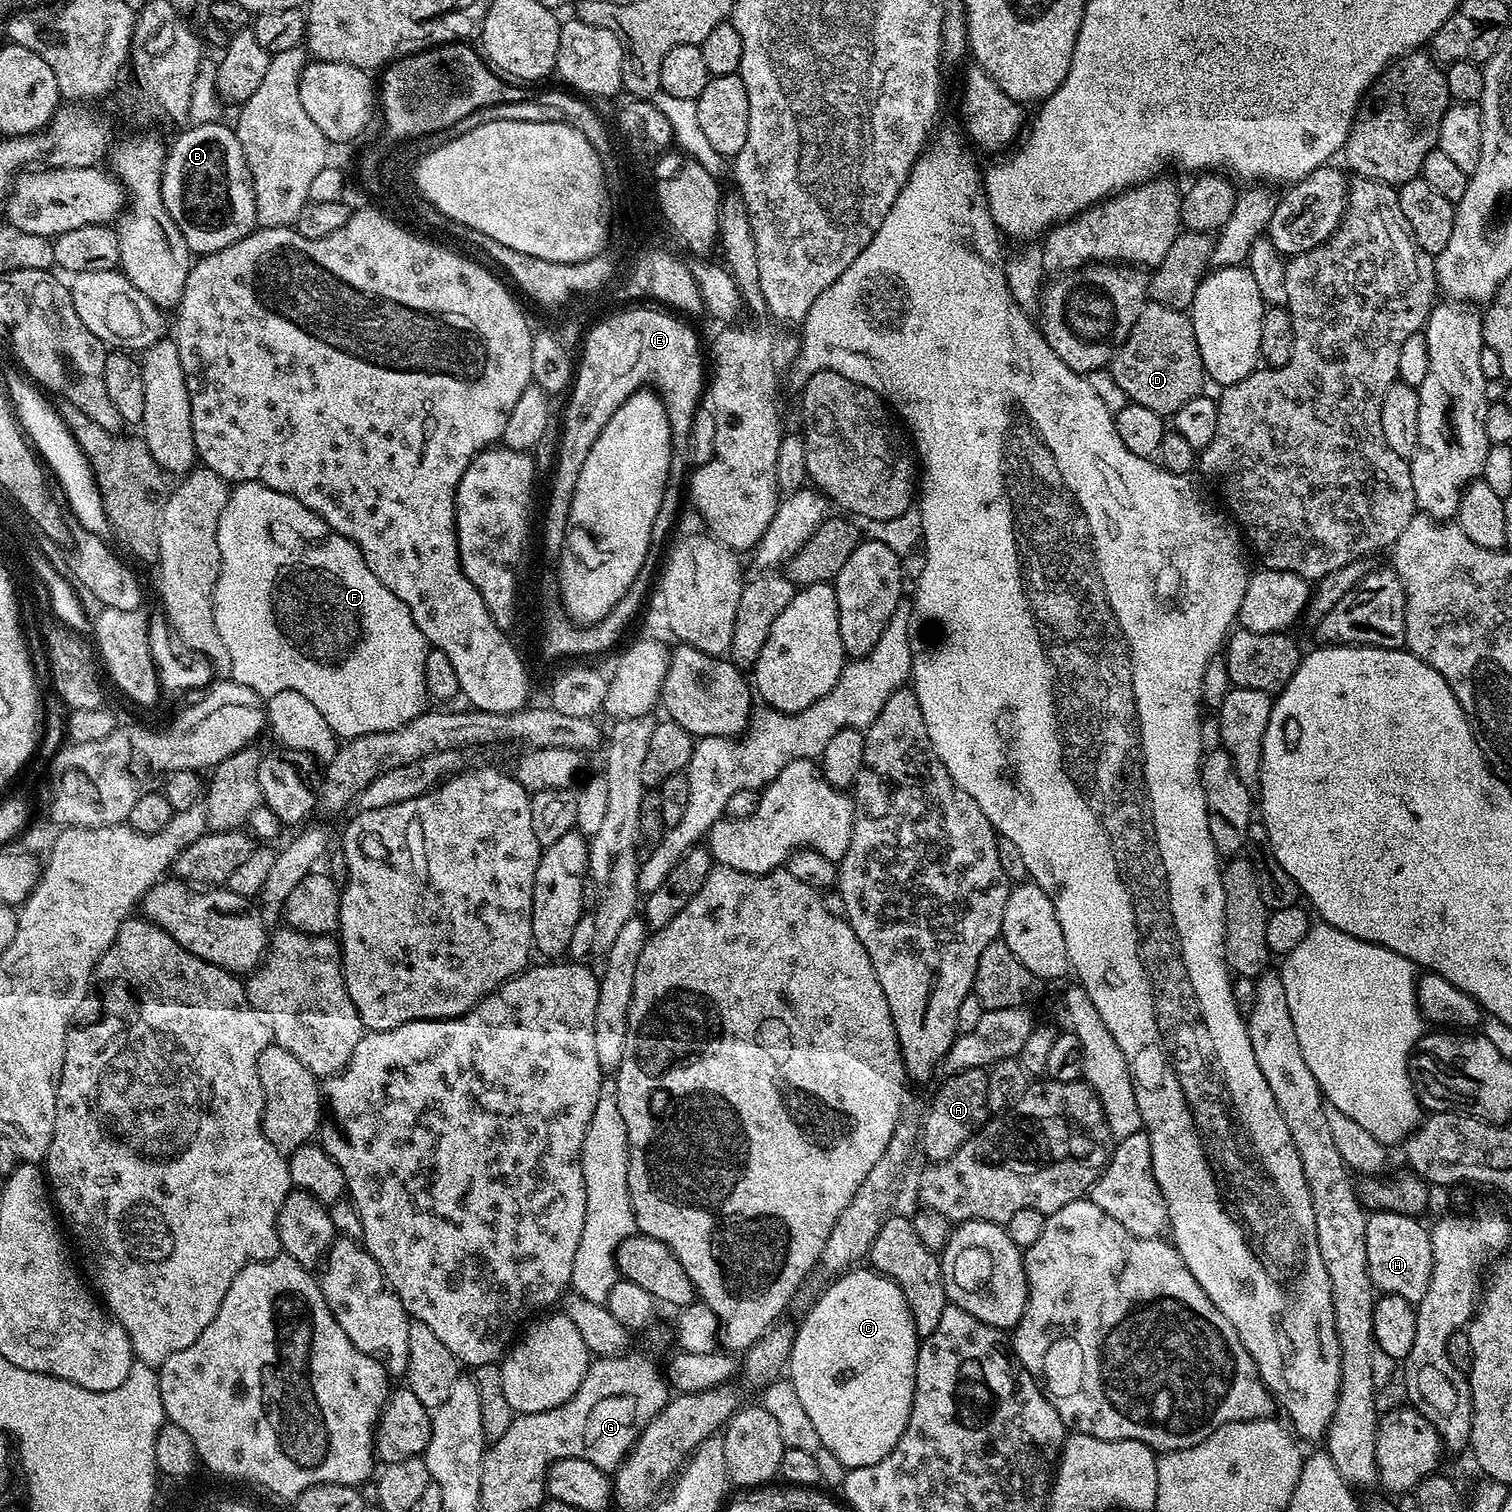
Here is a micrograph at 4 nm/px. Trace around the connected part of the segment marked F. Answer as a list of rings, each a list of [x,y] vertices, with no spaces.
[[[258,482],[238,484],[231,489],[226,506],[218,518],[216,537],[220,573],[212,591],[212,613],[218,626],[218,634],[222,634],[222,642],[226,645],[226,654],[230,658],[231,679],[237,680],[242,686],[250,686],[250,690],[254,690],[262,698],[277,694],[280,690],[298,691],[318,708],[334,736],[344,742],[375,732],[394,731],[425,711],[426,665],[429,663],[428,652],[430,653],[428,640],[422,630],[414,626],[414,618],[410,618],[406,602],[390,594],[390,590],[386,590],[386,586],[382,586],[382,582],[374,578],[370,566],[366,566],[354,541],[338,534],[326,521],[318,518],[318,514],[302,506],[302,502],[290,498],[290,494],[270,490],[270,486]]]

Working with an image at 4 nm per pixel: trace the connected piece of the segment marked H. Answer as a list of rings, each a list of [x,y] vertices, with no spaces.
[[[1372,1212],[1366,1222],[1366,1262],[1373,1289],[1397,1295],[1412,1305],[1419,1304],[1426,1294],[1432,1273],[1432,1238],[1420,1222],[1417,1217],[1397,1212]]]

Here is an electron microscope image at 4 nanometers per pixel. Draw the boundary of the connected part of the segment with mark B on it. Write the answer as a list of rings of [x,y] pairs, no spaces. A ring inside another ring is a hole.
[[[223,122],[185,128],[167,149],[161,196],[193,253],[217,252],[257,227],[250,170],[235,131]]]

